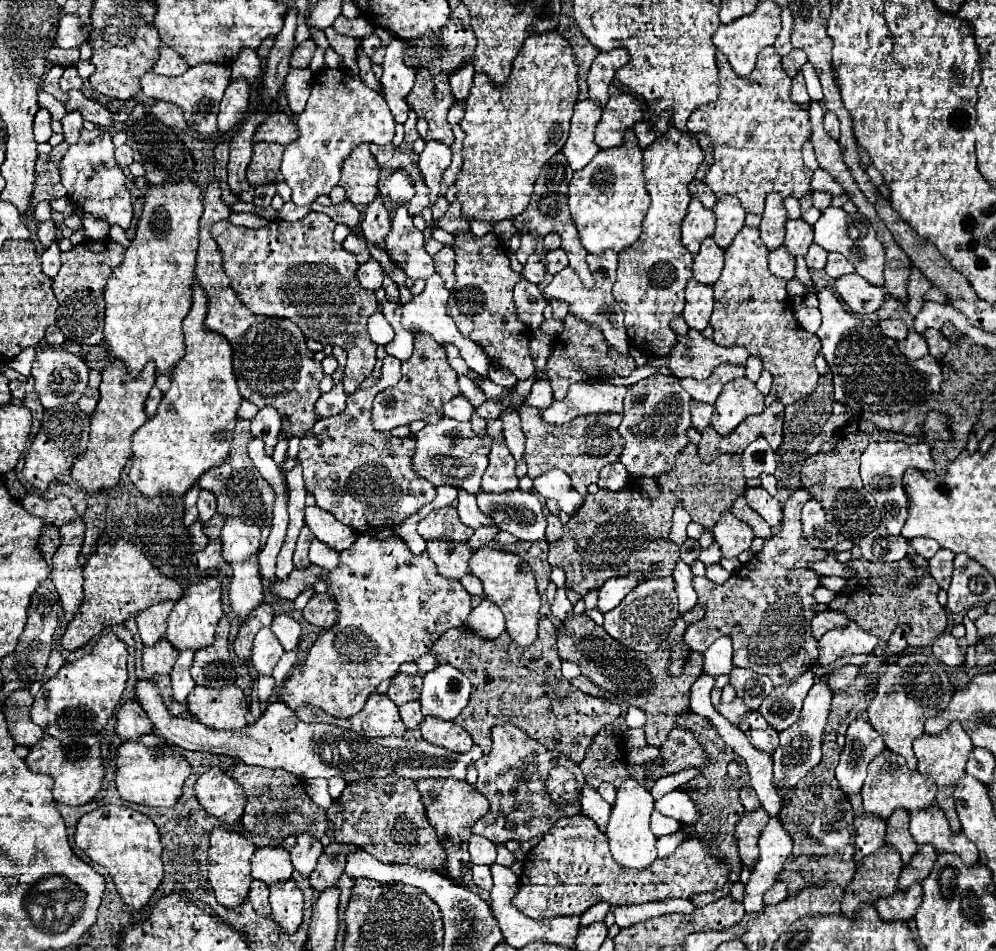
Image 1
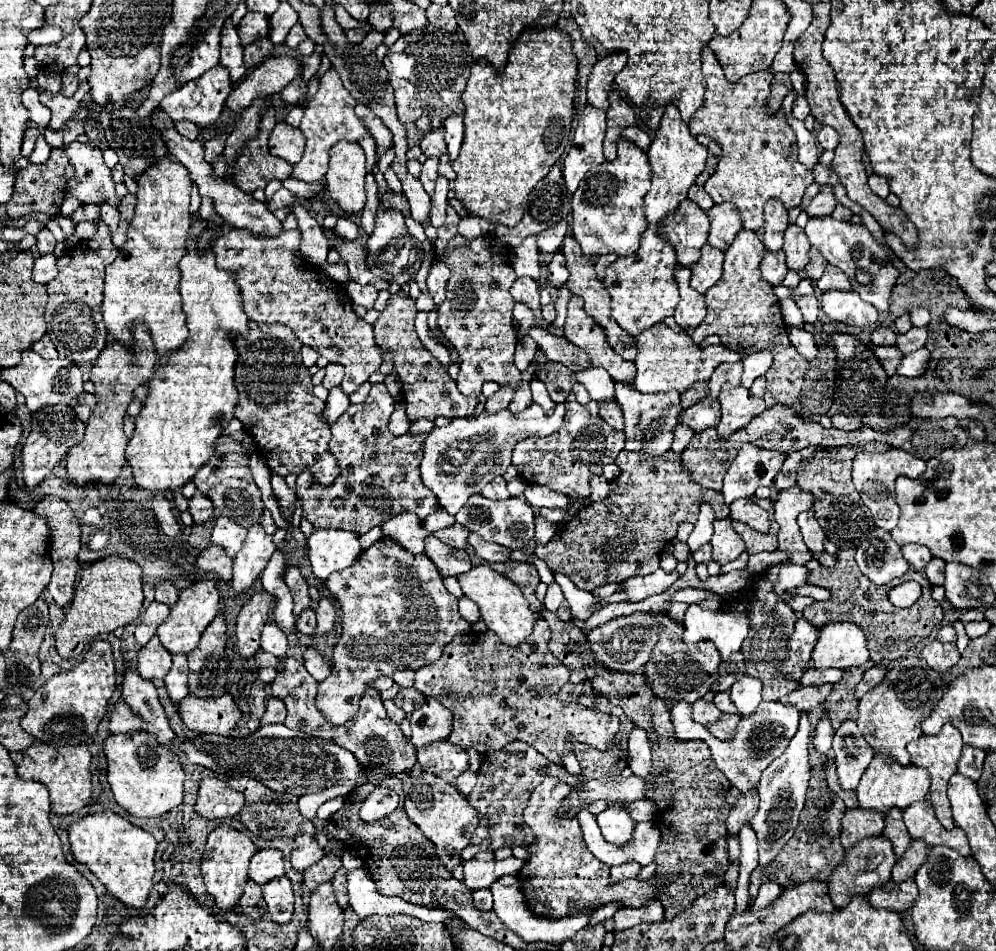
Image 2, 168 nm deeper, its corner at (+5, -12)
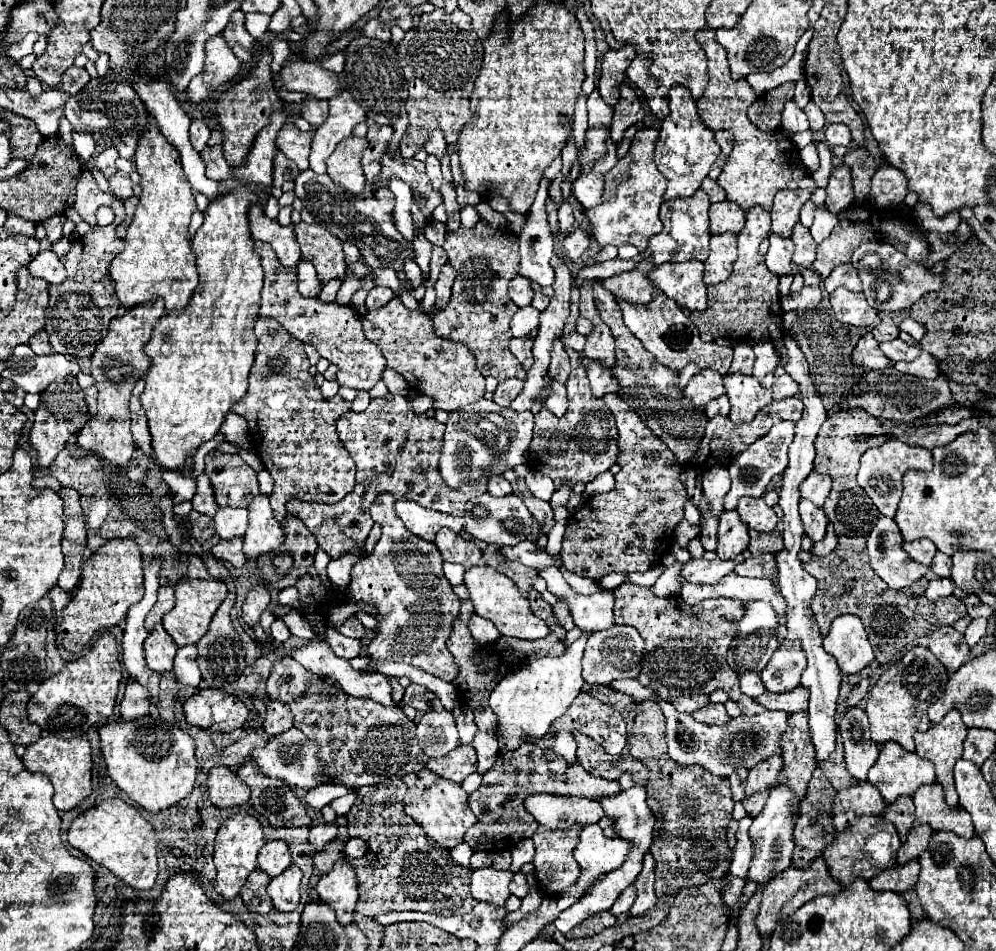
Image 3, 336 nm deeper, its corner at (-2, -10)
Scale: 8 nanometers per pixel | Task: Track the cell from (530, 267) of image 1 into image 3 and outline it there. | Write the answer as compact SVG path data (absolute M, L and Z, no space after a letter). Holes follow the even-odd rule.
M517 275L515 279L511 279L511 285L509 285L509 295L511 295L511 299L513 299L513 303L515 303L517 307L531 305L531 299L533 299L531 281L527 281L525 277Z

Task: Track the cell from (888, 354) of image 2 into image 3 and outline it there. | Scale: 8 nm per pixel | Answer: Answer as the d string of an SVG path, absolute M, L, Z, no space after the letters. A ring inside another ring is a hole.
M865 333L859 339L859 343L855 345L851 357L853 357L853 365L857 365L863 371L891 367L887 357L883 357L883 353L879 353L879 343L875 341L875 337L871 333Z

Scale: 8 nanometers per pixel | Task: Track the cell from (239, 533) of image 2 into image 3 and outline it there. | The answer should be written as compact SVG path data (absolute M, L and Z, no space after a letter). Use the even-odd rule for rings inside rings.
M219 507L213 521L215 521L215 529L221 539L243 537L243 533L247 529L247 509Z

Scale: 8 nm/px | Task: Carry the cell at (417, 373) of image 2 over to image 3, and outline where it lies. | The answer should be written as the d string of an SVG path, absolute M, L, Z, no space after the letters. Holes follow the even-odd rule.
M399 297L383 305L383 309L367 311L361 323L367 339L381 347L387 365L405 377L411 391L433 397L435 409L451 413L485 395L485 377L475 367L473 353L465 345L435 337L431 333L431 319L419 311L405 309Z

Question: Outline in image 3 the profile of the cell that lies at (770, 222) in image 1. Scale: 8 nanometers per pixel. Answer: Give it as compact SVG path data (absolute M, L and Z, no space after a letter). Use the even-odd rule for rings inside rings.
M779 191L775 195L773 209L771 209L771 231L777 233L779 237L791 237L793 227L799 223L799 209L809 197L811 197L809 191Z

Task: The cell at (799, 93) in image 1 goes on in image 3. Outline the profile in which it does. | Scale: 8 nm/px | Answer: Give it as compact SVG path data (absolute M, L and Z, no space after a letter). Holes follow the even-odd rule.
M809 101L809 103L807 103L805 113L807 113L807 119L809 119L809 123L811 123L811 129L813 129L813 131L821 131L821 129L825 127L825 117L823 117L821 109L819 109L813 101Z

